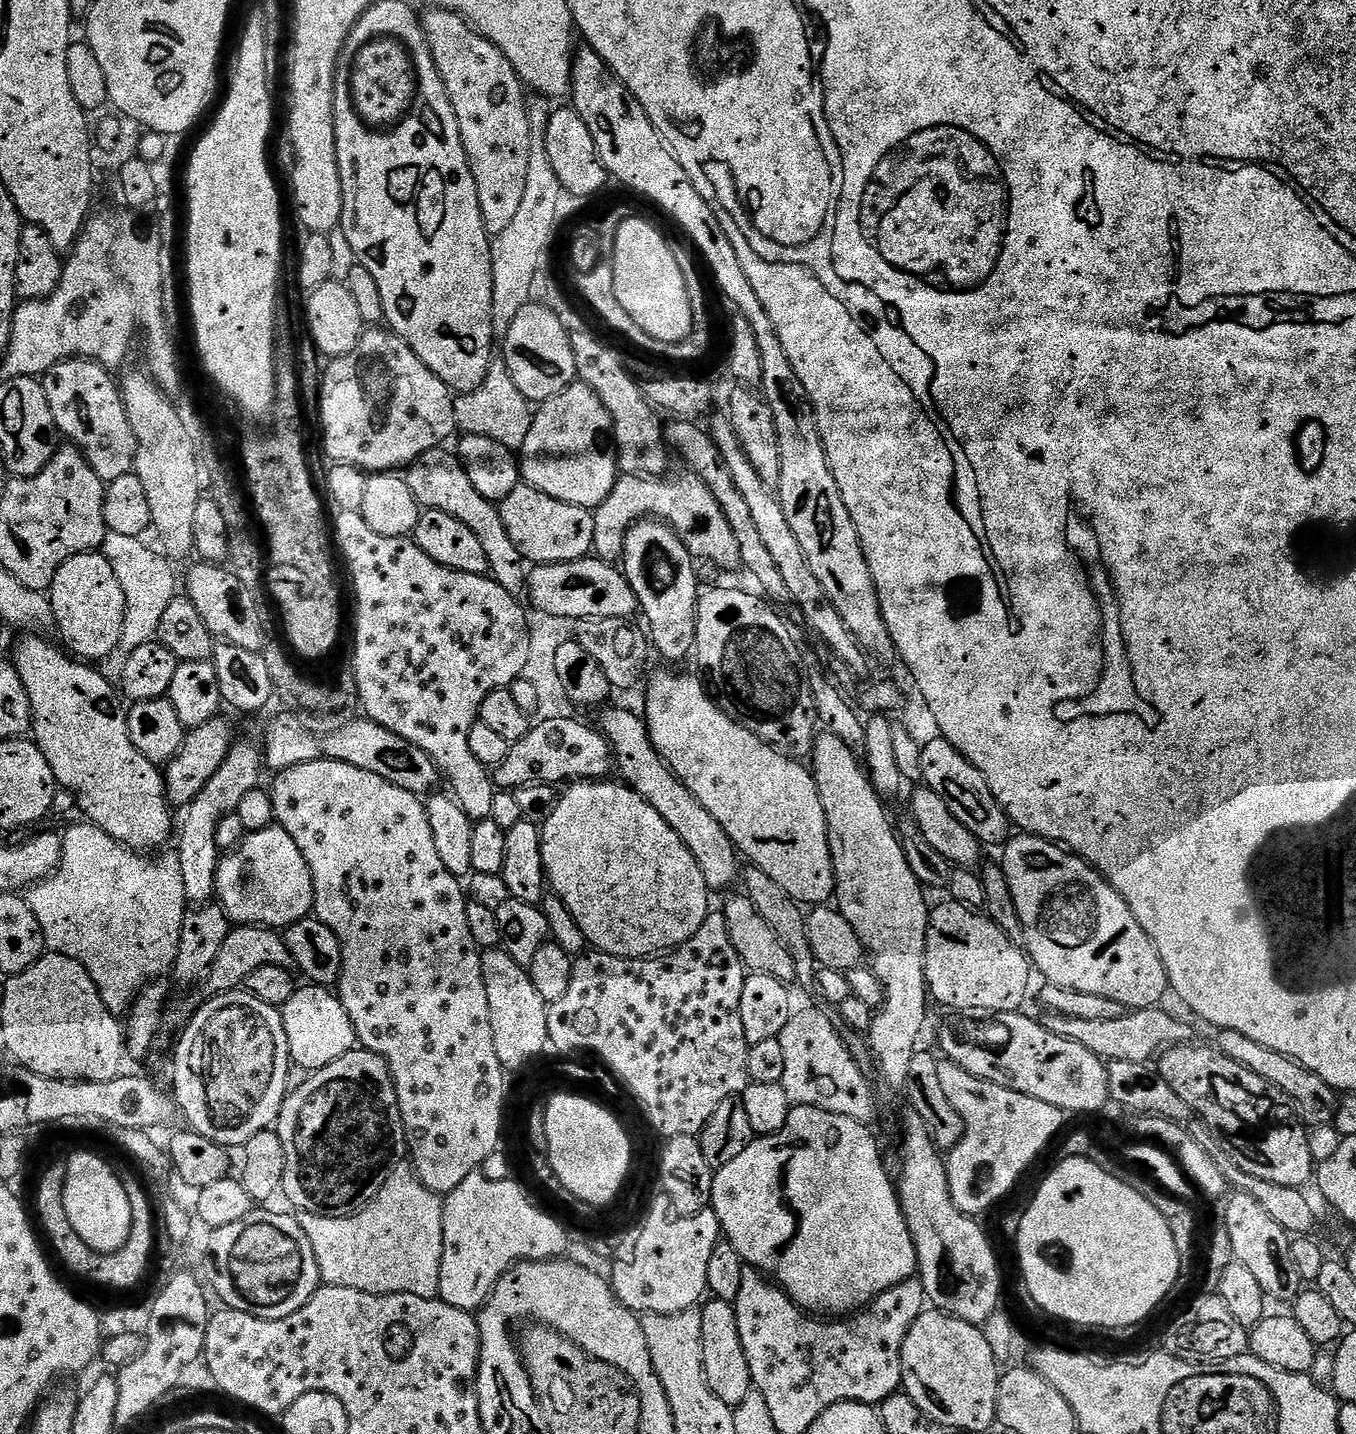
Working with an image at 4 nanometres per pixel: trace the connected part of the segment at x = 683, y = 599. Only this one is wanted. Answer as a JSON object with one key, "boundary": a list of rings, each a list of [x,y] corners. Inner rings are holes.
{"boundary":[[[645,518],[642,520],[636,521],[635,524],[632,525],[631,528],[628,529],[628,533],[626,534],[626,542],[624,543],[624,554],[622,557],[622,571],[624,577],[628,579],[630,582],[630,590],[634,590],[634,594],[636,595],[636,602],[639,608],[639,611],[644,612],[644,620],[643,623],[646,625],[647,635],[650,637],[651,647],[654,649],[655,655],[656,652],[661,656],[664,660],[669,660],[669,665],[676,666],[679,660],[684,660],[693,655],[695,646],[696,646],[696,607],[698,606],[698,602],[700,601],[700,597],[702,595],[702,587],[700,588],[700,580],[696,577],[696,568],[694,565],[694,558],[689,554],[686,550],[686,546],[676,537],[675,532],[672,531],[671,528],[668,527],[667,524],[655,519],[655,518]]]}

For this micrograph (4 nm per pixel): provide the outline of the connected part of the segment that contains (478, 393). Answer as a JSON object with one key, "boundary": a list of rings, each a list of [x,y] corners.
{"boundary":[[[493,359],[488,368],[488,377],[469,392],[461,392],[453,399],[454,422],[457,429],[466,436],[481,436],[482,438],[494,438],[494,442],[502,442],[502,446],[519,450],[526,442],[526,434],[530,434],[533,405],[514,386],[514,378],[508,376],[508,367],[503,359]]]}

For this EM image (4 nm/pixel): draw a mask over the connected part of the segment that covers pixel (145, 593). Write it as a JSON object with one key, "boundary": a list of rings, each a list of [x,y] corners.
{"boundary":[[[109,532],[104,539],[103,554],[110,562],[110,566],[114,566],[114,574],[118,574],[118,582],[122,582],[126,594],[126,618],[120,647],[106,661],[107,667],[112,667],[112,670],[119,669],[124,662],[124,657],[138,650],[138,646],[150,644],[156,640],[156,631],[158,622],[162,619],[162,613],[178,595],[176,576],[172,573],[173,565],[155,547],[147,548],[144,542],[139,536],[126,538],[126,534],[113,532]]]}

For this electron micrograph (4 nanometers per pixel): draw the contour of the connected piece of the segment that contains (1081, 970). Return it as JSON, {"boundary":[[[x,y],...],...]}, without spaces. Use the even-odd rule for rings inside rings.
{"boundary":[[[1031,834],[1013,835],[1004,850],[1002,867],[1006,882],[1010,882],[1010,894],[1014,898],[1018,918],[1022,922],[1023,947],[1035,971],[1039,975],[1041,972],[1048,984],[1066,990],[1078,990],[1082,994],[1114,998],[1114,1002],[1126,1010],[1157,1007],[1161,1003],[1160,999],[1169,995],[1166,966],[1154,942],[1142,930],[1138,918],[1134,918],[1130,906],[1126,906],[1118,890],[1114,890],[1095,868],[1061,845]]]}

